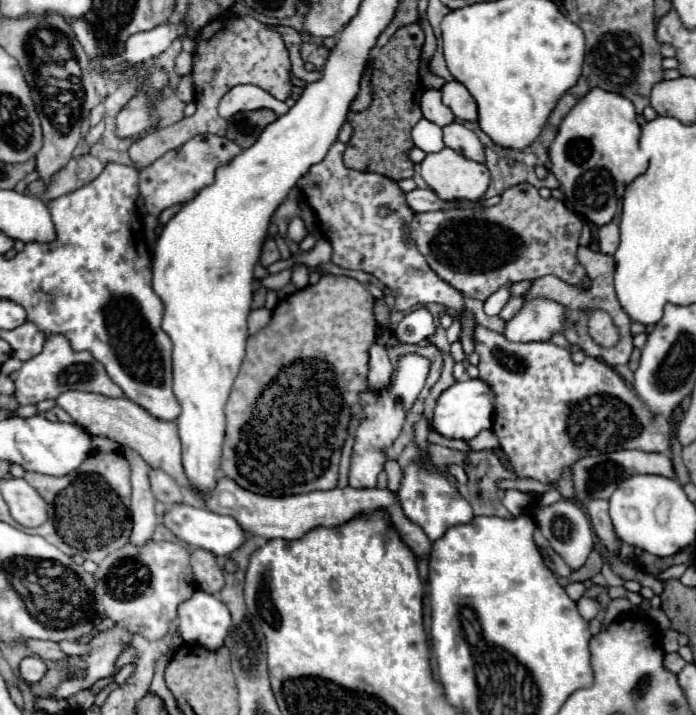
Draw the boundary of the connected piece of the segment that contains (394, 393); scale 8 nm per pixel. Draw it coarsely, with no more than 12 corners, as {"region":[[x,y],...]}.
{"region":[[400,357],[382,395],[360,393],[350,487],[376,487],[382,449],[424,387],[428,359]]}

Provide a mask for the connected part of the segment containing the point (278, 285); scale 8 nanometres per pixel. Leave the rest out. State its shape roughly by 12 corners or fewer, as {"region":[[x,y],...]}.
{"region":[[292,269],[262,279],[266,289],[280,291],[290,283]]}

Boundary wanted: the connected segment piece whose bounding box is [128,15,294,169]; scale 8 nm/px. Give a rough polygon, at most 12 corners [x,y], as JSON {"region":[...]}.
{"region":[[222,15],[196,37],[196,113],[138,139],[138,169],[200,133],[224,135],[218,103],[240,83],[294,89],[282,35]]}

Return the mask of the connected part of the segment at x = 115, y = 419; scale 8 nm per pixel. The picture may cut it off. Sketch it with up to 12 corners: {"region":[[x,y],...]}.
{"region":[[66,391],[56,403],[182,487],[176,423],[130,399]]}

